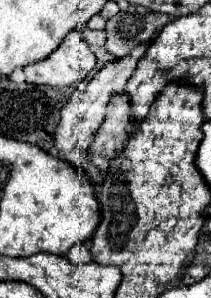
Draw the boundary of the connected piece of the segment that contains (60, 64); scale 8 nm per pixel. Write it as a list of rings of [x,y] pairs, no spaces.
[[[72,30],[62,44],[42,62],[24,68],[28,84],[46,84],[54,88],[72,86],[88,76],[94,68],[96,56],[84,42],[78,30]]]

